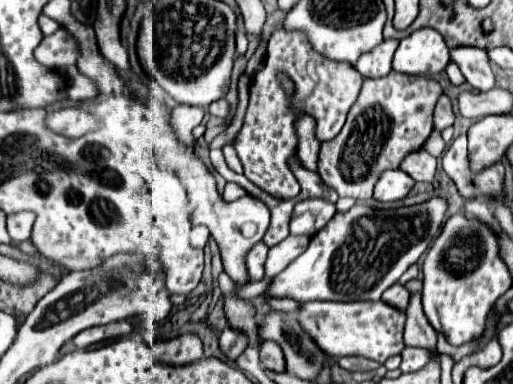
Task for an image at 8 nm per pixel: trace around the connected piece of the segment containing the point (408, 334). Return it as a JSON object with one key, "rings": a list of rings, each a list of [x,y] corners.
{"rings":[[[420,292],[410,294],[410,302],[406,308],[406,328],[404,328],[404,344],[406,346],[422,346],[422,348],[434,348],[436,346],[436,330],[428,322]]]}

